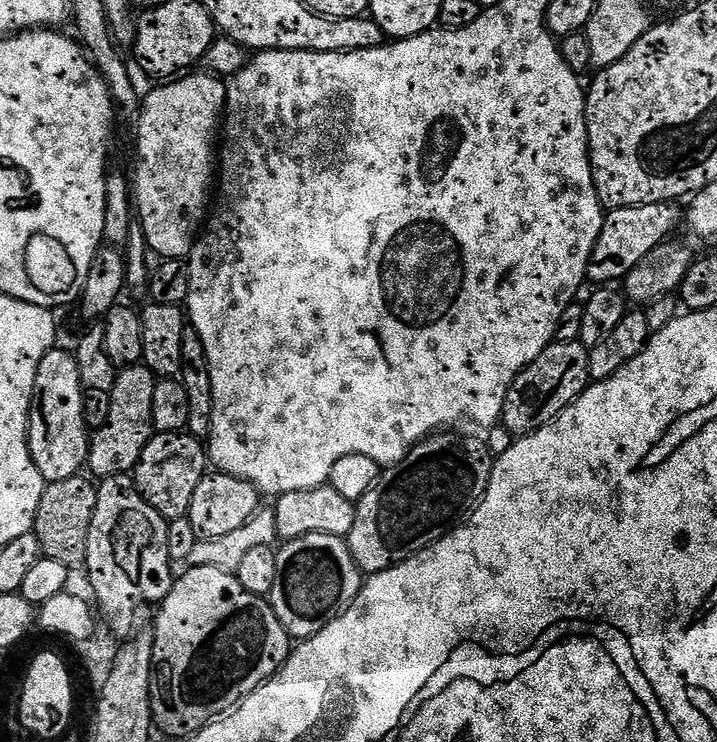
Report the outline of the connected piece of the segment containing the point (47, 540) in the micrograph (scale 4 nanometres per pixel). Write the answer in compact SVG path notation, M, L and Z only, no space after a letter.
M83 475L49 483L38 506L34 529L41 553L54 562L62 562L70 570L83 569L86 565L86 542L90 534L90 522L94 518L97 485Z

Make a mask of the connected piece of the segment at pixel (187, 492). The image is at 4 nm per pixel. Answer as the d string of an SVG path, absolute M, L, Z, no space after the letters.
M162 432L153 435L142 450L134 469L136 487L169 521L187 517L194 490L206 475L206 448L197 437L184 432Z

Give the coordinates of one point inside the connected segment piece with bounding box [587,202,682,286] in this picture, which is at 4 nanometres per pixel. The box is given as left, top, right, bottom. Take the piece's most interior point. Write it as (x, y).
(628, 234)

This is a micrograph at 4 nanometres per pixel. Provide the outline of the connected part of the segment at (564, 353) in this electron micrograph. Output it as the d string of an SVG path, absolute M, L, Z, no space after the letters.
M579 339L553 342L529 368L525 368L506 394L506 402L501 416L512 436L519 438L548 424L562 410L566 410L584 392L590 383L589 349L585 348Z

